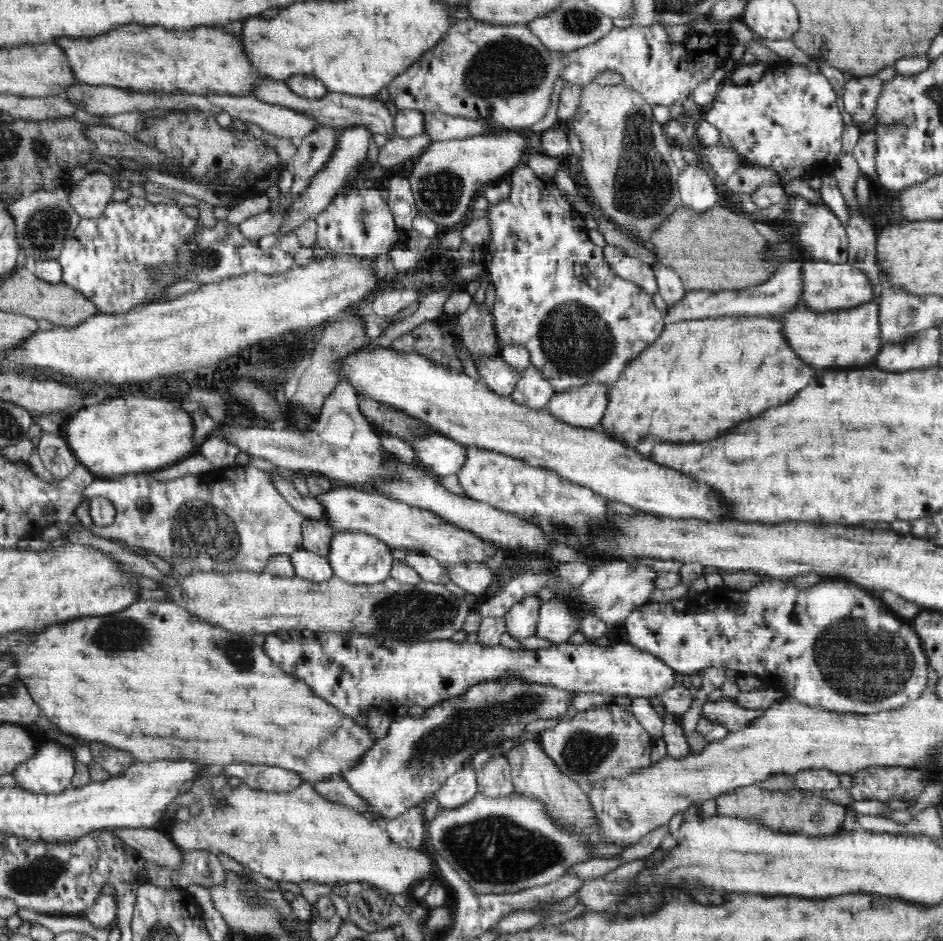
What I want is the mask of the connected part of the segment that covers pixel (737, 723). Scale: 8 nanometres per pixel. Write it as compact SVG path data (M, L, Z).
M725 698L721 701L704 702L701 717L706 718L709 722L722 724L728 732L742 730L742 728L746 728L746 726L753 722L752 718L756 718L756 716L750 716L748 712L744 712L744 707L738 706L737 702L736 704L734 704L734 702L725 702Z

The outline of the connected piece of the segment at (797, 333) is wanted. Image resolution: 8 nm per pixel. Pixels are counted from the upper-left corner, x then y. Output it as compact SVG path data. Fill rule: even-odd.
M874 301L851 309L828 310L822 314L802 302L794 306L792 311L780 314L780 322L784 325L784 338L796 356L816 369L847 369L868 364L874 361L884 344L880 338L878 304Z

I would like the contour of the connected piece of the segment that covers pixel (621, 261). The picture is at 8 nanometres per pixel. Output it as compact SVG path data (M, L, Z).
M604 246L603 257L611 269L622 278L636 283L651 295L657 292L657 282L652 265L626 255L616 246Z

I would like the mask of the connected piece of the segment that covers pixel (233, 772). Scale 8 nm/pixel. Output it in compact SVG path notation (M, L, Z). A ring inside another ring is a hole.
M248 763L226 765L224 774L228 778L238 778L242 784L253 789L264 789L270 792L290 791L300 786L304 780L291 770L275 766L252 766Z

